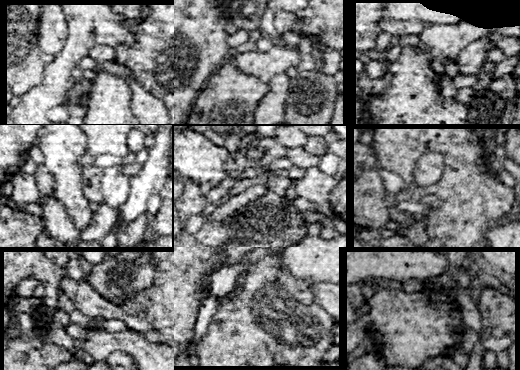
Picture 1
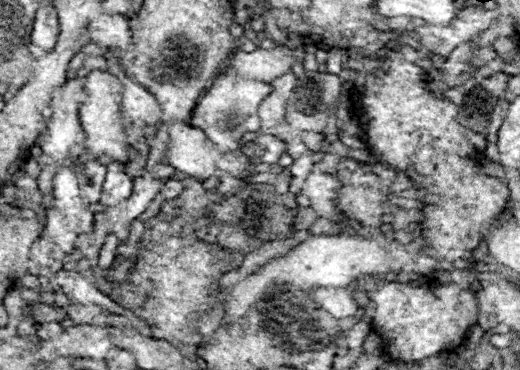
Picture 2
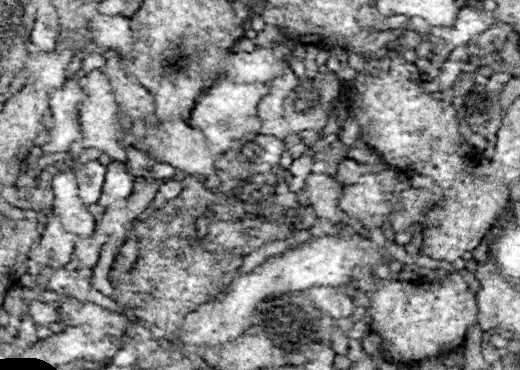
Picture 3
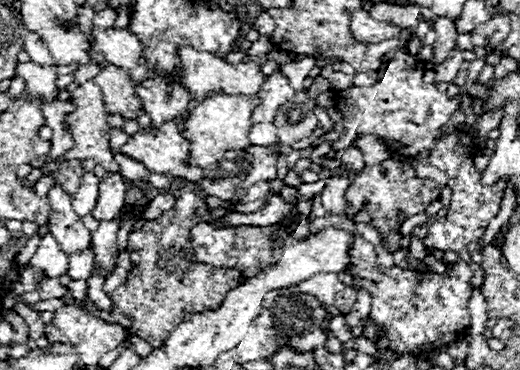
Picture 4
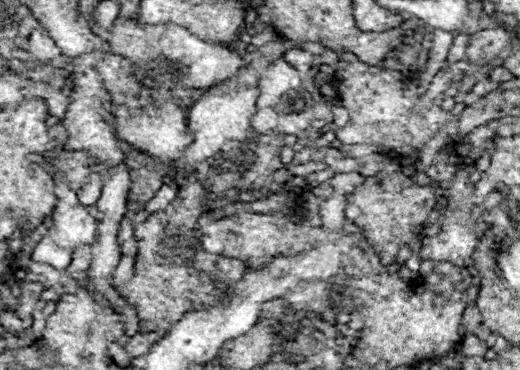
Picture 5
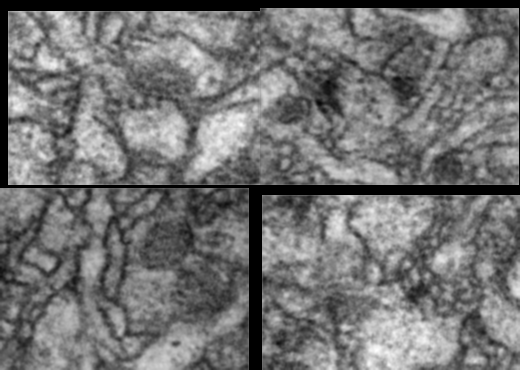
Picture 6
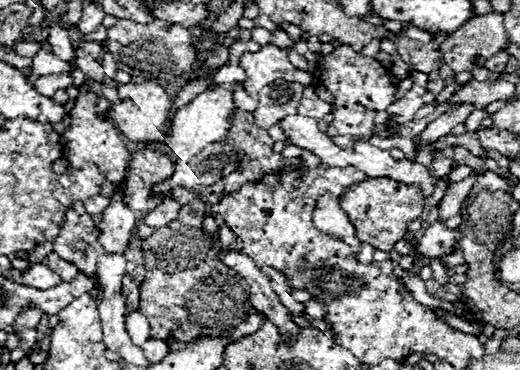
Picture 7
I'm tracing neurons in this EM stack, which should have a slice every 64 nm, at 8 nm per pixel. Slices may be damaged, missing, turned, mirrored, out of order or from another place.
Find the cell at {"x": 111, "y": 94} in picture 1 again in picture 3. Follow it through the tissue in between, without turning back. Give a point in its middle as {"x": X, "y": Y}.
{"x": 98, "y": 115}

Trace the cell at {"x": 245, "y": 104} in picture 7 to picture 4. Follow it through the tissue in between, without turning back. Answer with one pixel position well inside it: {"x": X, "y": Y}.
{"x": 262, "y": 135}

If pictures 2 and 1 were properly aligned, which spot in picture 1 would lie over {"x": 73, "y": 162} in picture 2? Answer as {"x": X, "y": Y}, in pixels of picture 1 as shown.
{"x": 72, "y": 163}

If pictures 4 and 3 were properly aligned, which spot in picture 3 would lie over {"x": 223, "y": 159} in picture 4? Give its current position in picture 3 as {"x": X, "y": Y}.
{"x": 228, "y": 148}

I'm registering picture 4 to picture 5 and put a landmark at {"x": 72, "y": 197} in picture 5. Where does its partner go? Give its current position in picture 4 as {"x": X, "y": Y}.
{"x": 67, "y": 208}

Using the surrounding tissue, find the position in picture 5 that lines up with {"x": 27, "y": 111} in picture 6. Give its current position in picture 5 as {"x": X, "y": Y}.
{"x": 20, "y": 100}

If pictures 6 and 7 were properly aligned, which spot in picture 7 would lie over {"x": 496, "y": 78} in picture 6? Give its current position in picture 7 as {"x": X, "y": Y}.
{"x": 489, "y": 61}

